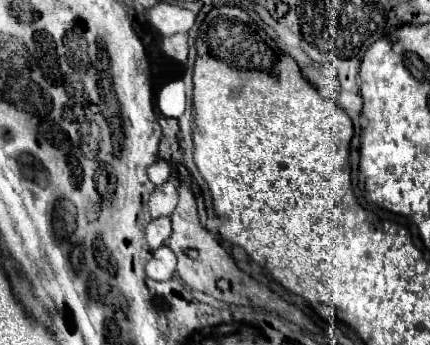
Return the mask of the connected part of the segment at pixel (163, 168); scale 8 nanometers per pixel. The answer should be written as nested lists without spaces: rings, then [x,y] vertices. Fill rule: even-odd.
[[[158,160],[158,162],[154,162],[154,164],[148,168],[148,176],[150,176],[150,180],[152,180],[156,186],[164,184],[164,182],[170,178],[170,172],[172,172],[172,168],[170,168],[170,164],[164,162],[164,160]]]

